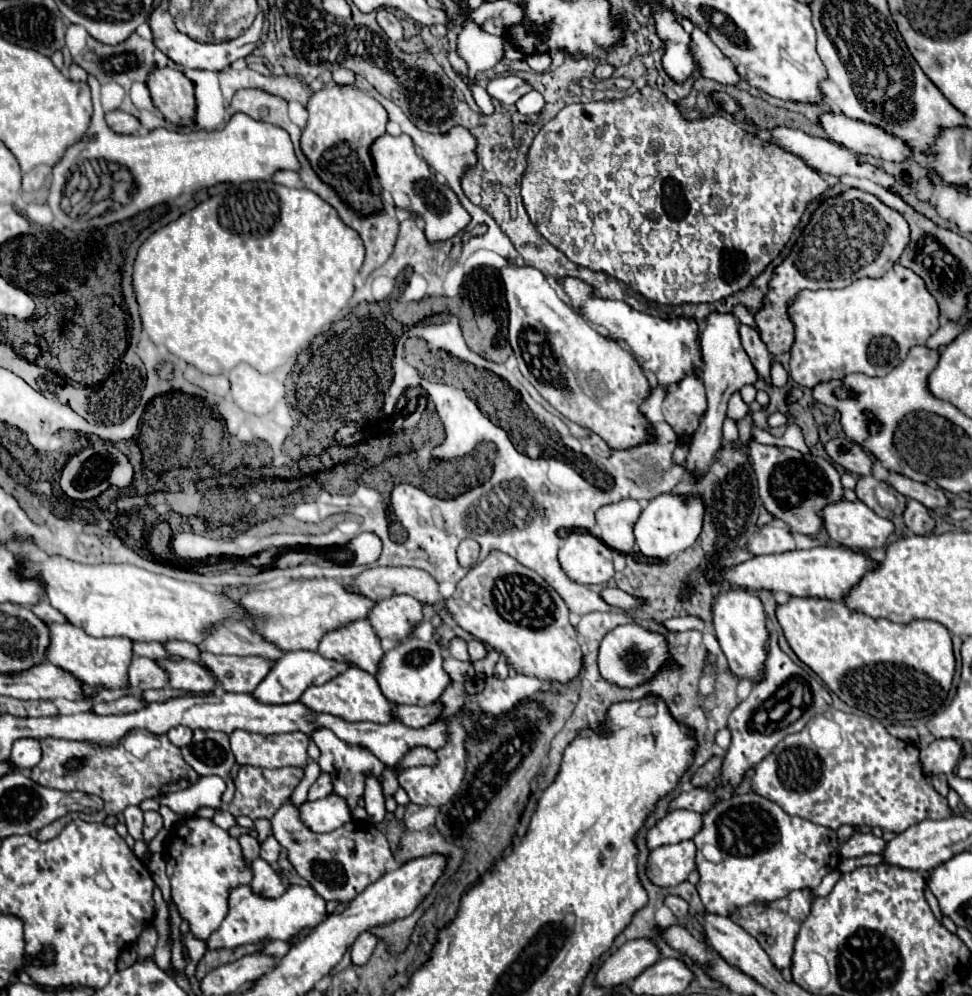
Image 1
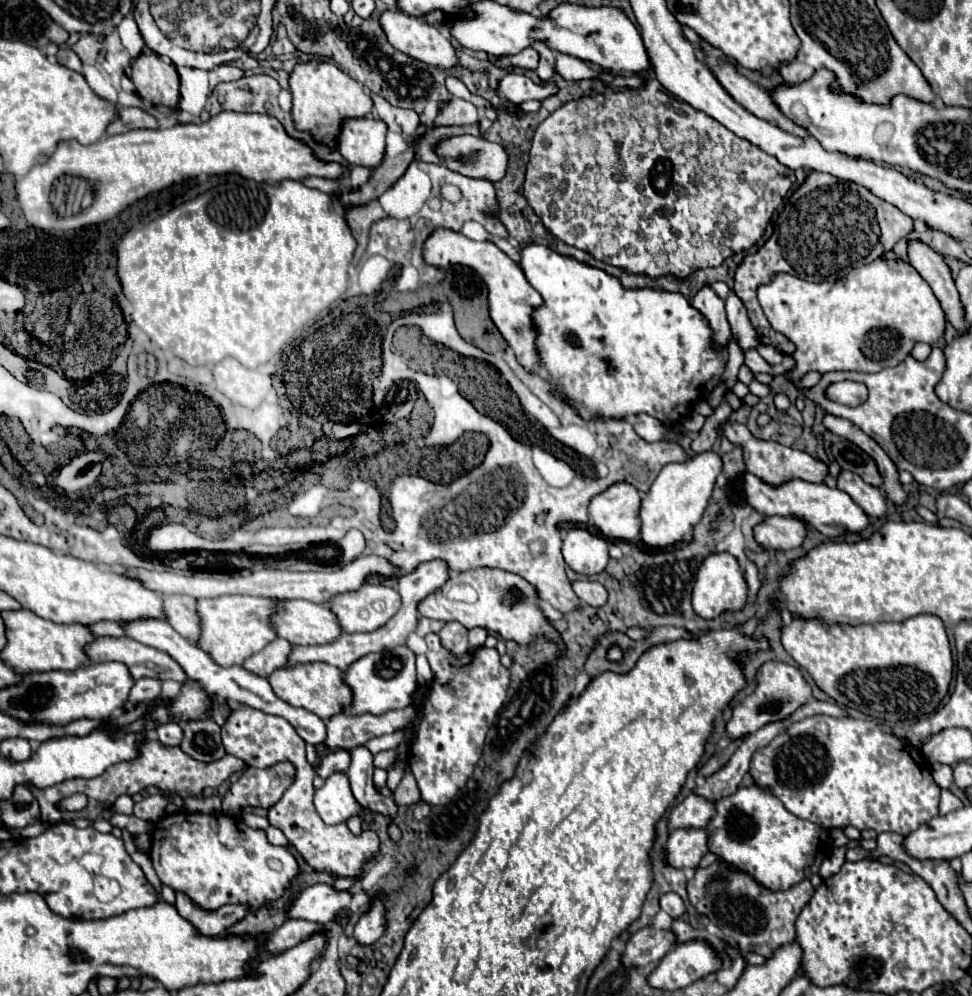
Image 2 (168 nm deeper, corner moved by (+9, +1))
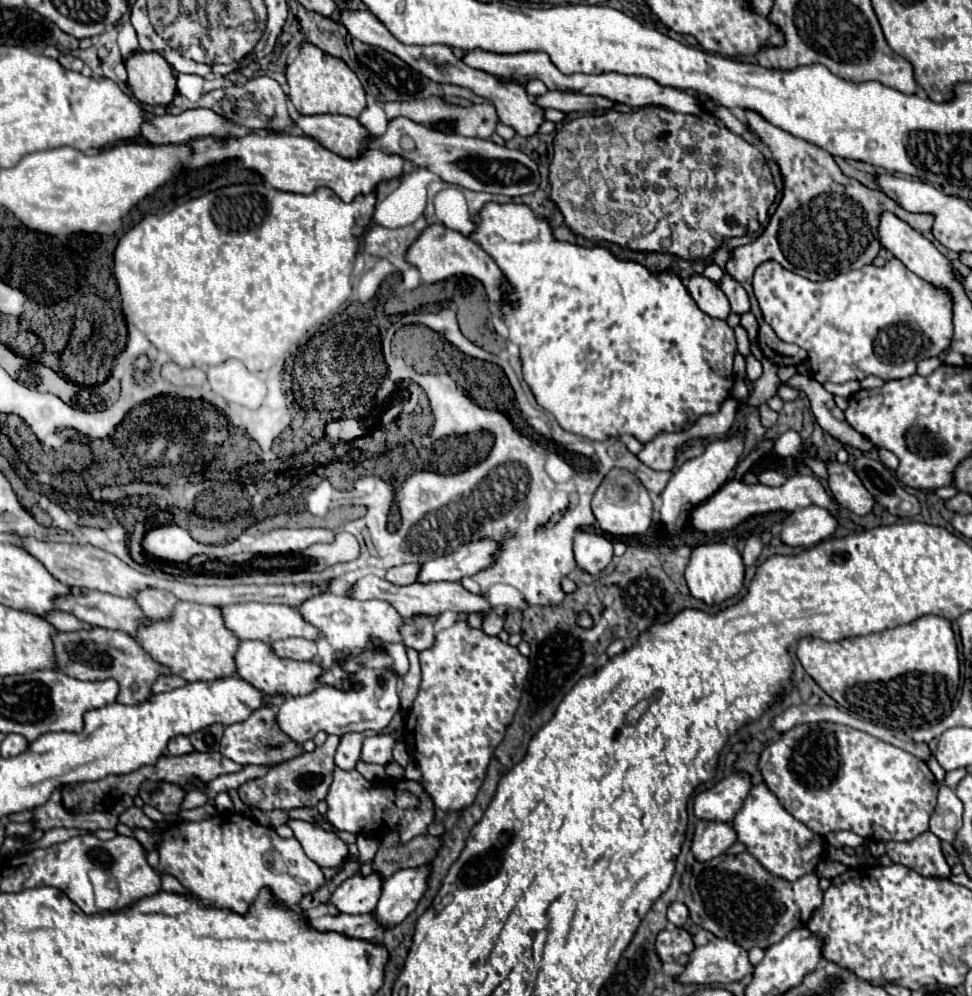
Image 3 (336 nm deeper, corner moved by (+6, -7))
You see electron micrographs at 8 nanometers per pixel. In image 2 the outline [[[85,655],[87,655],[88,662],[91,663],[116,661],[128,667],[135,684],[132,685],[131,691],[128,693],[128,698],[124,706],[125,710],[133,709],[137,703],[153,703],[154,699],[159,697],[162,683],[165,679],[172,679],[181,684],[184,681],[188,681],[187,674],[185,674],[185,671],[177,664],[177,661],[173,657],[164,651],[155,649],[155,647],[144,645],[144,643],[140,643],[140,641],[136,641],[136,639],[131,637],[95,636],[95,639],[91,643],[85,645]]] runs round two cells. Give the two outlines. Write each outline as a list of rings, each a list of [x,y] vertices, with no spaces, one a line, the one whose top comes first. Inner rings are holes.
[[[95,636],[95,639],[91,643],[85,645],[85,655],[87,655],[88,662],[91,663],[105,663],[110,661],[123,663],[128,667],[134,681],[143,677],[161,678],[161,680],[172,679],[181,684],[184,681],[188,681],[187,674],[185,674],[185,671],[177,664],[177,661],[173,657],[164,651],[155,649],[155,647],[144,645],[144,643],[140,643],[140,641],[136,641],[136,639],[131,637]]]
[[[143,677],[135,681],[124,706],[125,710],[130,710],[137,703],[153,703],[156,697],[161,693],[163,680],[161,678]]]

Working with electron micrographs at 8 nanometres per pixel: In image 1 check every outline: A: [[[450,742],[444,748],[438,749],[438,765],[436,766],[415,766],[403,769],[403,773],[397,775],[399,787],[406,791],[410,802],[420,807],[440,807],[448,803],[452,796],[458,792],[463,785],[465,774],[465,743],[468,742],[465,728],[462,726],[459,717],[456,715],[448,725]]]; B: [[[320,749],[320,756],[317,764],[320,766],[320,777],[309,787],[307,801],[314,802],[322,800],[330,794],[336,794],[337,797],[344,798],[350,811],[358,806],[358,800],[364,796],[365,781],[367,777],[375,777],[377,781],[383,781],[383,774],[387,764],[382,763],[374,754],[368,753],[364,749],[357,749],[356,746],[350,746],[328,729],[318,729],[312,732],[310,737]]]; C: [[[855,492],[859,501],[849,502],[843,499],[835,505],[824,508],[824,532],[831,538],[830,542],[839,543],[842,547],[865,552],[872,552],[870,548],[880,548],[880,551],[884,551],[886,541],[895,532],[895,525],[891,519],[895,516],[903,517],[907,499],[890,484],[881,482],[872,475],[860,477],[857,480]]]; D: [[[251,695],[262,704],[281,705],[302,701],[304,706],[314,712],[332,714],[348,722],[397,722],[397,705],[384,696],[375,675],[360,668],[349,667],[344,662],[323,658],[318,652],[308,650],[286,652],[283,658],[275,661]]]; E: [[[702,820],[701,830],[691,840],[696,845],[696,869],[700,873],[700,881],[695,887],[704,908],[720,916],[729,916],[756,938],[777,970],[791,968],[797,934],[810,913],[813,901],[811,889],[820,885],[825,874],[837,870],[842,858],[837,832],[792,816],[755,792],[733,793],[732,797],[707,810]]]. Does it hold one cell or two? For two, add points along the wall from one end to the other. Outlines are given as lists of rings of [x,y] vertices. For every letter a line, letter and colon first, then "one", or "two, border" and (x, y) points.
A: one
B: two, border (321, 773), (327, 773), (332, 777), (331, 793)
C: two, border (859, 501), (863, 501), (879, 515), (890, 519)
D: two, border (348, 666), (344, 671), (320, 685), (311, 685), (300, 696), (301, 700)
E: two, border (810, 889), (798, 889), (768, 903), (748, 904), (734, 909), (728, 915)

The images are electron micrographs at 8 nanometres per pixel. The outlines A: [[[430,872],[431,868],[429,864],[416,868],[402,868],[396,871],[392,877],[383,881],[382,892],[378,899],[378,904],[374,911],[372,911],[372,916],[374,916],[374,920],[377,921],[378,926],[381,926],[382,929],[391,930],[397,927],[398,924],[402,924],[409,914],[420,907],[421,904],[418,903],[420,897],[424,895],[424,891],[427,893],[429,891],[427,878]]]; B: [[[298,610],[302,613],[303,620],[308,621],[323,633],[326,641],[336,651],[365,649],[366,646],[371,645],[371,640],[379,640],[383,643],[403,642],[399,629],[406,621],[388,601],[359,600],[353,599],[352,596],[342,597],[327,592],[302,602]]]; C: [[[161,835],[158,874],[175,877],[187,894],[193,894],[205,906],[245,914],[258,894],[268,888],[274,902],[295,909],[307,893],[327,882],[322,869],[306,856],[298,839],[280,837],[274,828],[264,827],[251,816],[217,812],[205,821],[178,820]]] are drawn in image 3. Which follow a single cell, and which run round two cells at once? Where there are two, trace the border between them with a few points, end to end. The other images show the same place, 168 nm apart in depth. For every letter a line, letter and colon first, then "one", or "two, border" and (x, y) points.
A: one
B: one
C: one

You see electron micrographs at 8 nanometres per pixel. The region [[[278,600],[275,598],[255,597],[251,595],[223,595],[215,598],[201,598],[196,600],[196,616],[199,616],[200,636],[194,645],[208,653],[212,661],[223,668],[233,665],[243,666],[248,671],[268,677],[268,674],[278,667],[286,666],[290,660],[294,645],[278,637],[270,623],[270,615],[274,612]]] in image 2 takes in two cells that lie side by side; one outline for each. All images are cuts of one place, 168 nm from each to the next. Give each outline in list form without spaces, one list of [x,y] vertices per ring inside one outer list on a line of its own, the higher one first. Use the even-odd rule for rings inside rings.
[[[223,595],[215,598],[201,598],[196,600],[196,616],[199,616],[200,636],[194,645],[208,653],[212,661],[223,668],[233,665],[242,666],[246,659],[259,653],[268,642],[278,636],[270,623],[270,615],[274,612],[278,600],[275,598],[255,597],[251,595]]]
[[[277,637],[268,642],[259,653],[254,653],[246,659],[242,666],[255,675],[266,678],[272,670],[286,666],[290,660],[291,652],[294,652],[294,645],[287,639]]]

